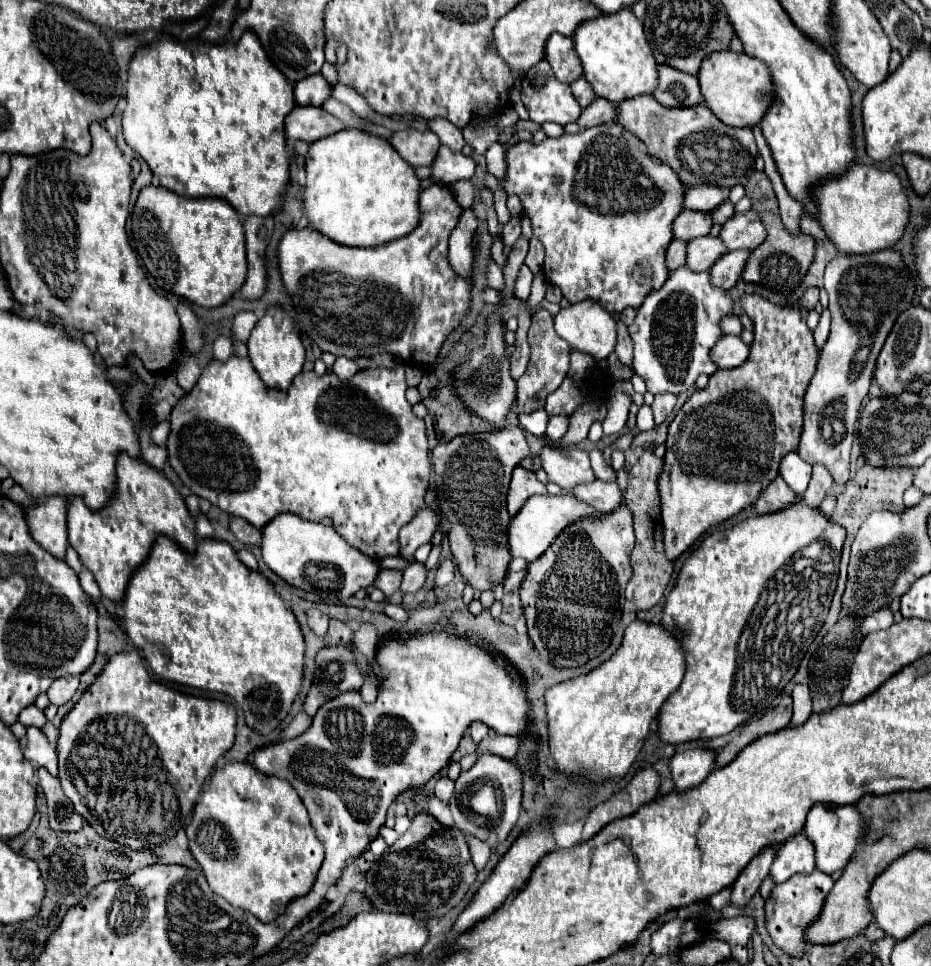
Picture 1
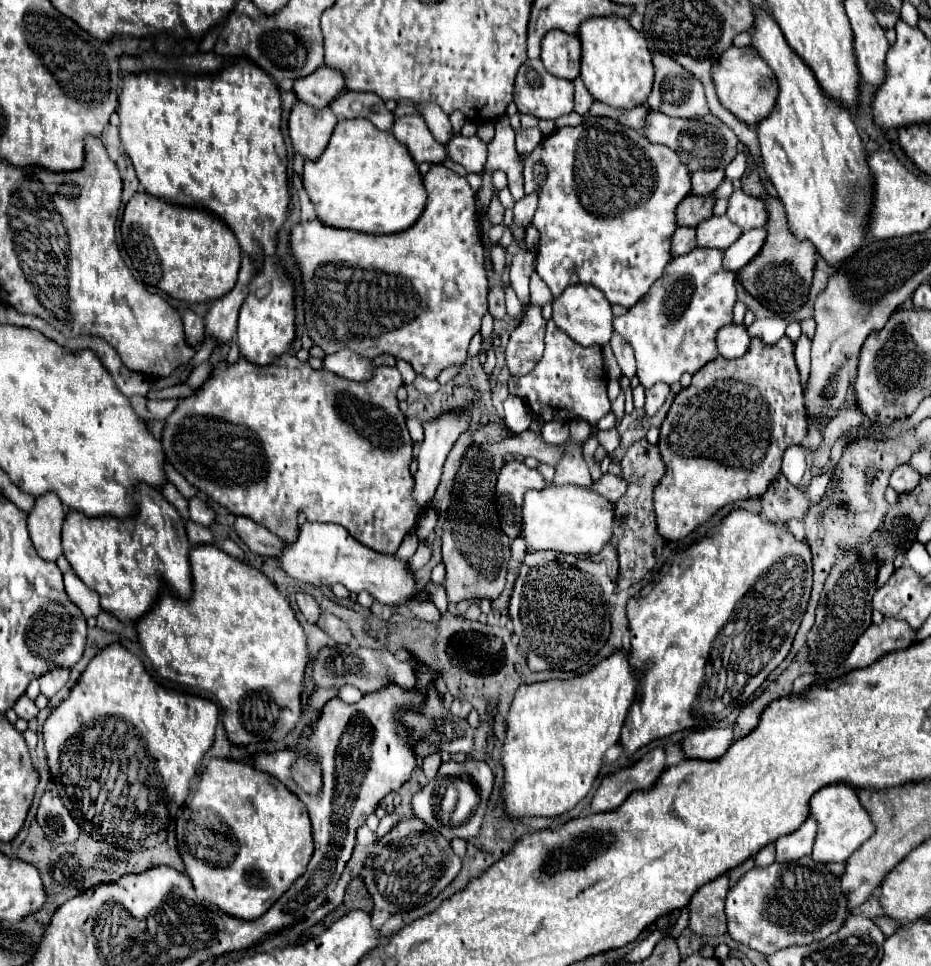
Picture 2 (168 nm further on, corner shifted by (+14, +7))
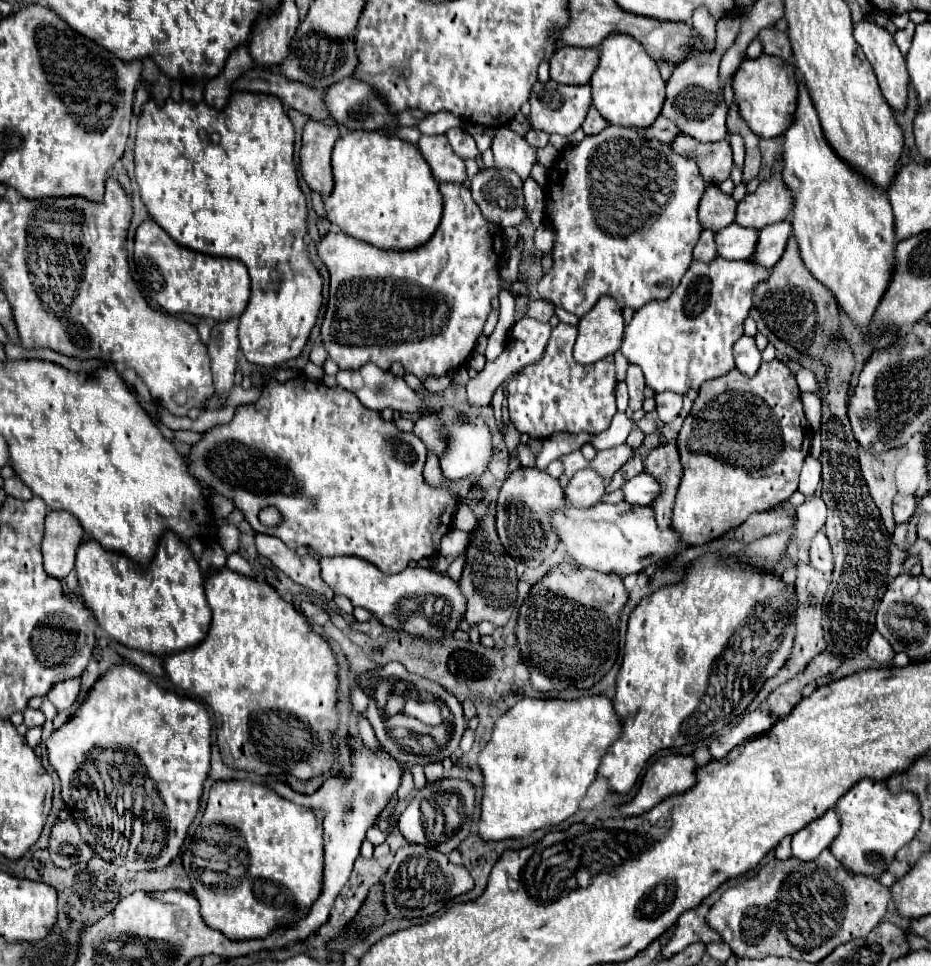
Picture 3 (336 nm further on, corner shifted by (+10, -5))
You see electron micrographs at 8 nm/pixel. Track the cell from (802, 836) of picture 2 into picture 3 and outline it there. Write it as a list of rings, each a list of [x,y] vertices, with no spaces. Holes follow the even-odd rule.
[[[830,808],[830,812],[824,812],[818,820],[806,824],[806,828],[798,830],[792,838],[792,856],[808,862],[816,860],[816,856],[822,852],[822,848],[828,848],[832,840],[840,832],[840,820],[836,808]]]

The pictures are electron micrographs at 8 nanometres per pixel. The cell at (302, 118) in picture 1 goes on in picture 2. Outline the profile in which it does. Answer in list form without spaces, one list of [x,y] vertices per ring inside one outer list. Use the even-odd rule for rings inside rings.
[[[296,102],[288,116],[288,132],[294,150],[304,158],[318,158],[326,148],[338,118],[330,108],[312,108],[304,102]]]

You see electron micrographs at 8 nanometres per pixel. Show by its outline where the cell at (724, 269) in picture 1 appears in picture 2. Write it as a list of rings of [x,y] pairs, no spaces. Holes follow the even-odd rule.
[[[756,228],[756,230],[744,232],[730,248],[724,250],[724,264],[726,264],[726,268],[736,272],[744,264],[748,264],[758,254],[758,250],[762,248],[764,238],[766,238],[766,230],[764,228]]]

